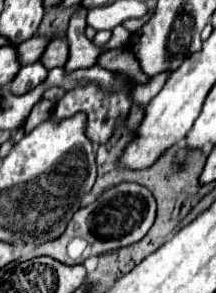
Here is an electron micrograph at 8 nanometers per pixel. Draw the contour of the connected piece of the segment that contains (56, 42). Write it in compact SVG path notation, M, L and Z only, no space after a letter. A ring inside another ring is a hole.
M54 38L52 42L48 42L46 50L40 56L40 62L44 64L46 70L52 70L56 66L64 66L68 60L68 44L62 38Z

